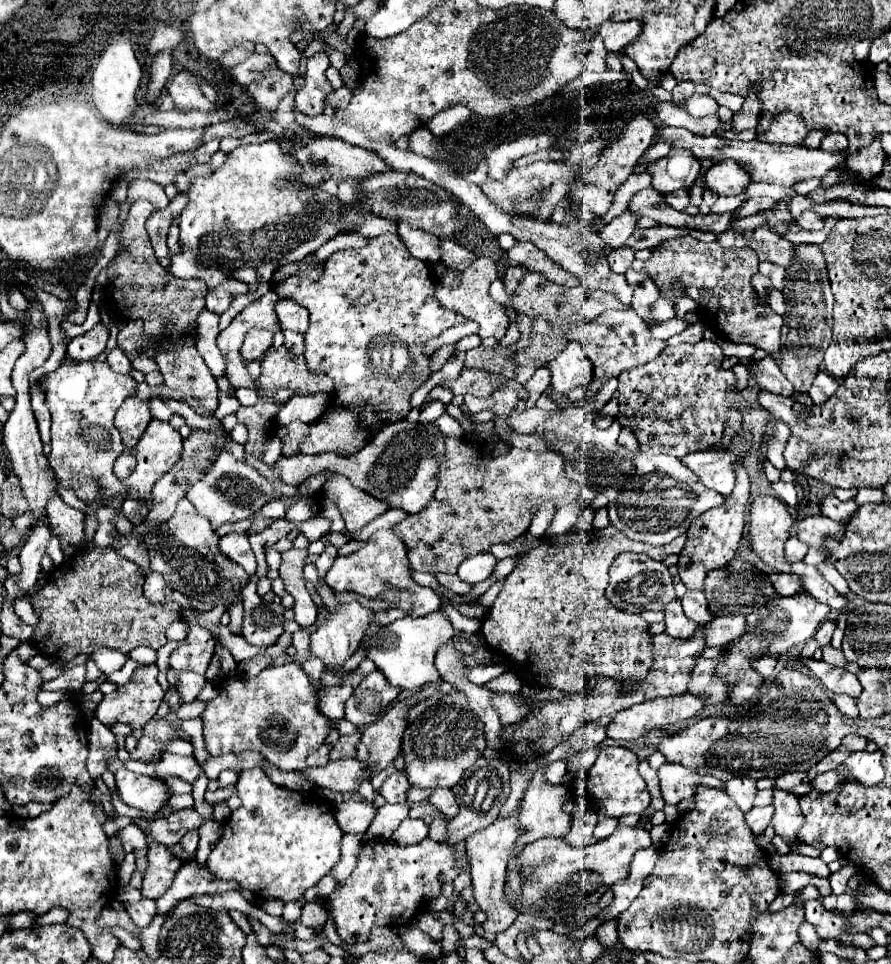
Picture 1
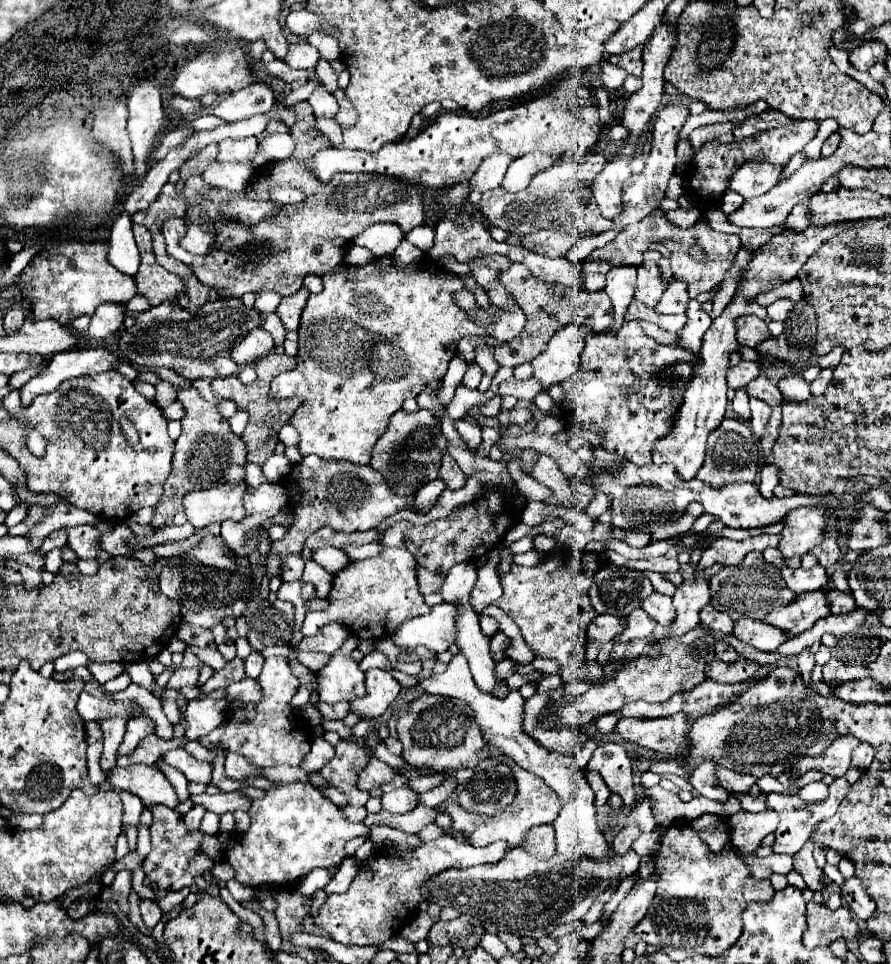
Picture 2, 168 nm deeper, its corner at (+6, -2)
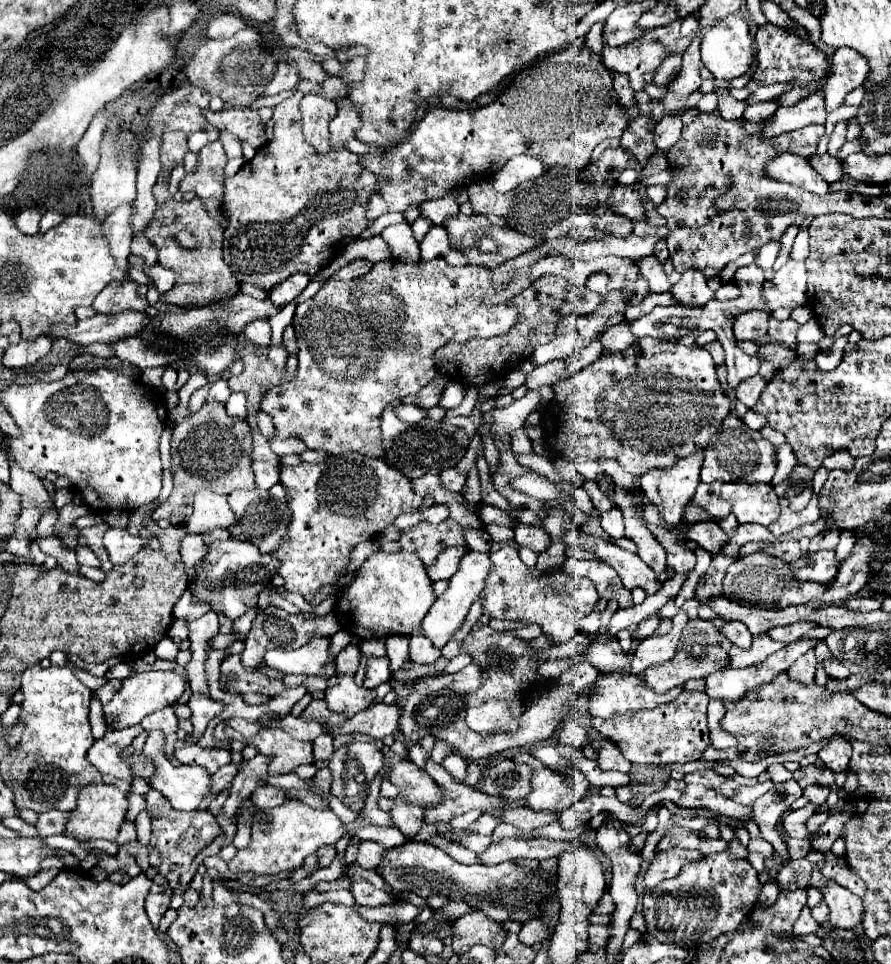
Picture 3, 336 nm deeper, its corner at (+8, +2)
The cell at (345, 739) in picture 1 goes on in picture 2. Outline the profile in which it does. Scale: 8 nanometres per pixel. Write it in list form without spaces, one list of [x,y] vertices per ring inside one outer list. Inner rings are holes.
[[[342,739],[336,745],[336,755],[330,759],[322,769],[320,775],[330,783],[330,787],[338,789],[348,805],[362,807],[366,805],[370,793],[358,789],[358,773],[368,765],[372,753],[358,741],[346,741]]]

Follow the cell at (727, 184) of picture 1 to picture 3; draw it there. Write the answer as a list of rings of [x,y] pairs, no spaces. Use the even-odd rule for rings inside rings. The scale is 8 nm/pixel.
[[[794,153],[776,155],[776,159],[768,161],[764,175],[770,181],[802,187],[802,189],[818,193],[818,195],[824,195],[826,187],[828,187],[828,183],[824,179],[820,179],[820,175],[810,167],[808,159],[794,155]]]

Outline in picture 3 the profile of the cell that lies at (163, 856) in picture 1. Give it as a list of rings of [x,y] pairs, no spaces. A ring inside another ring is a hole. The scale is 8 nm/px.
[[[150,789],[146,795],[146,811],[152,819],[152,839],[150,845],[158,849],[162,863],[156,867],[158,873],[168,881],[168,885],[174,889],[178,885],[178,877],[190,867],[190,861],[208,845],[214,841],[214,837],[220,833],[220,827],[210,811],[176,811],[170,807],[168,799],[158,793],[156,789]]]

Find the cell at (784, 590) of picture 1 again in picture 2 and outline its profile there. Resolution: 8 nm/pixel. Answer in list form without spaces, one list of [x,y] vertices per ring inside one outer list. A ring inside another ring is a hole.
[[[816,565],[812,569],[784,567],[780,573],[782,573],[782,579],[786,581],[788,589],[794,591],[796,595],[822,589],[828,583],[828,573],[826,573],[826,569],[822,565]]]

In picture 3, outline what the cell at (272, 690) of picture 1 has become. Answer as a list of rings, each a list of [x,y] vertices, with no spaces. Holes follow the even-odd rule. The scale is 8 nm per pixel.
[[[228,725],[224,731],[230,739],[242,741],[244,745],[252,745],[258,749],[258,753],[262,753],[266,757],[274,757],[274,759],[270,759],[270,765],[268,765],[270,775],[290,773],[294,767],[314,761],[312,743],[292,739],[292,735],[282,731],[280,727],[262,727],[258,731],[258,735],[250,737],[250,739],[242,737],[238,731],[234,731]]]

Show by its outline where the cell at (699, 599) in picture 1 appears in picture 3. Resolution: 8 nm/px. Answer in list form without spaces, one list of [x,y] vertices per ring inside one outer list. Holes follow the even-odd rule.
[[[726,621],[720,629],[722,635],[726,635],[734,645],[738,647],[750,647],[752,645],[752,633],[742,621]]]

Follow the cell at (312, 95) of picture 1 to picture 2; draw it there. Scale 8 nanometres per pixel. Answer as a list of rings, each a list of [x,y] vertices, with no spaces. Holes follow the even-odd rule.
[[[318,85],[318,89],[312,93],[312,97],[308,101],[310,101],[316,117],[334,119],[338,113],[338,103],[336,103],[334,95],[324,89],[324,85]]]

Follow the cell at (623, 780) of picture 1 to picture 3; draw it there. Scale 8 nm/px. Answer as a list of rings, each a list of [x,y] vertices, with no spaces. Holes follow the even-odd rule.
[[[602,739],[602,741],[592,741],[590,745],[594,747],[594,751],[598,755],[598,765],[602,771],[622,771],[622,773],[630,771],[630,761],[626,761],[622,757],[616,743]]]

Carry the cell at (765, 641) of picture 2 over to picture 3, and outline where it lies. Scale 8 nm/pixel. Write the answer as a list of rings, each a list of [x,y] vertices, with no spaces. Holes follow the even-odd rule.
[[[798,621],[798,623],[792,623],[792,625],[784,625],[784,627],[772,627],[766,633],[768,633],[770,639],[788,645],[788,643],[796,641],[798,637],[806,635],[812,627],[816,627],[816,625],[814,623],[808,623],[808,621]]]

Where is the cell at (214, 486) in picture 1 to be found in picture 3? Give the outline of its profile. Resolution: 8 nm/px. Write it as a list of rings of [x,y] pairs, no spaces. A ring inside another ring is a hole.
[[[198,491],[194,495],[194,513],[186,521],[188,533],[204,533],[212,529],[228,529],[236,523],[236,517],[228,505],[228,497],[212,491]]]

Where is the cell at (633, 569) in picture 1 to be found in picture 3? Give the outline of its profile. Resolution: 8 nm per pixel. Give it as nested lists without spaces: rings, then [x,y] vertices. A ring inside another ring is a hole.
[[[566,559],[564,567],[562,567],[566,573],[570,575],[580,575],[580,577],[588,577],[600,599],[604,601],[618,601],[618,607],[624,609],[624,607],[630,607],[632,605],[632,597],[630,597],[630,591],[622,585],[620,577],[616,575],[616,571],[612,571],[612,567],[608,567],[608,563],[598,563],[598,561],[582,561],[582,559]]]

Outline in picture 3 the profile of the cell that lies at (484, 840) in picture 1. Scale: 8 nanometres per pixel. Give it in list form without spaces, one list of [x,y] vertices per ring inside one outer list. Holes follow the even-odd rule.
[[[548,769],[534,771],[532,789],[526,797],[526,807],[532,811],[552,811],[552,813],[564,813],[572,803],[580,801],[586,793],[586,783],[580,783],[580,787],[570,789],[564,775]]]

